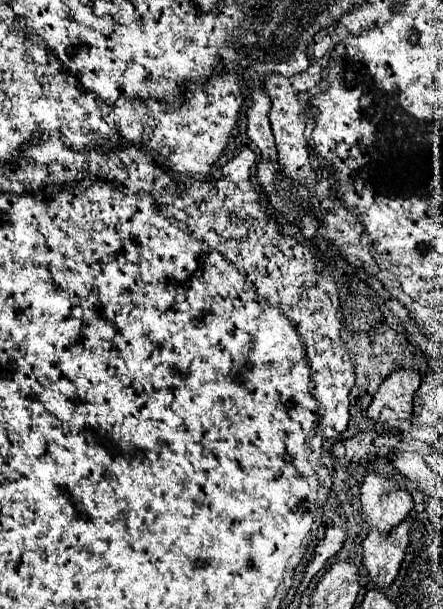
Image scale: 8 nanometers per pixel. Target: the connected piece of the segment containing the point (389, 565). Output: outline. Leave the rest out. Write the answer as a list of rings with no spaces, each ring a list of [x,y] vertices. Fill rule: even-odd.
[[[408,516],[400,526],[392,528],[386,536],[378,530],[370,530],[362,542],[362,562],[368,576],[382,588],[388,588],[398,574],[404,552],[410,544],[412,518]]]

